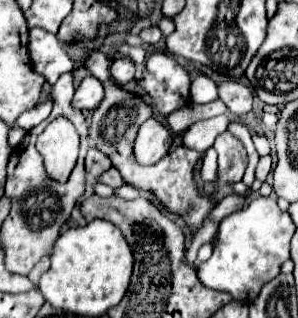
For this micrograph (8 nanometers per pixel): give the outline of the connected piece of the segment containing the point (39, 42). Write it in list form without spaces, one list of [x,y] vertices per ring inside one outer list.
[[[43,28],[29,30],[29,52],[33,70],[41,74],[49,84],[53,84],[61,74],[73,70],[73,60],[61,48],[57,36]]]

